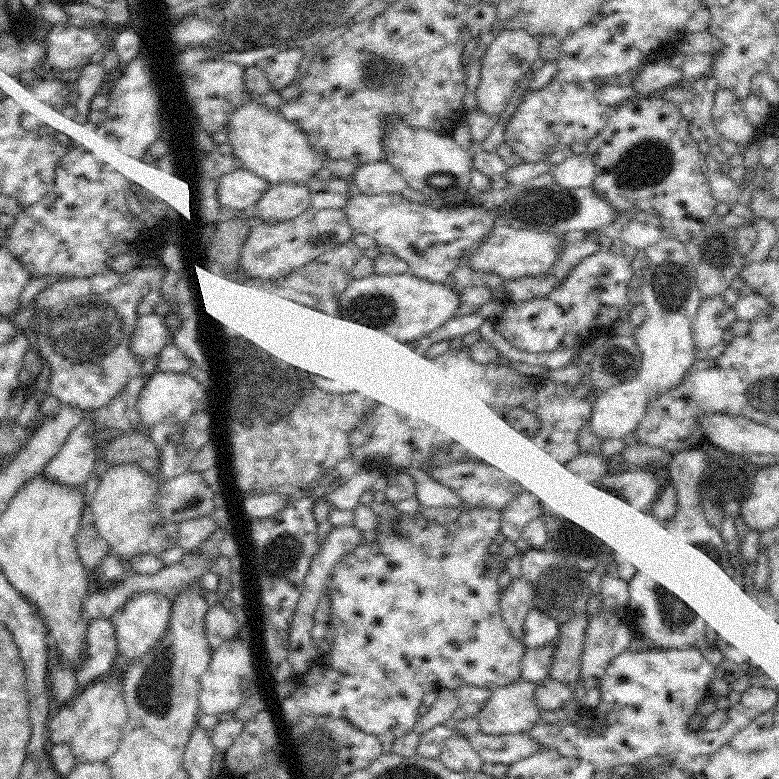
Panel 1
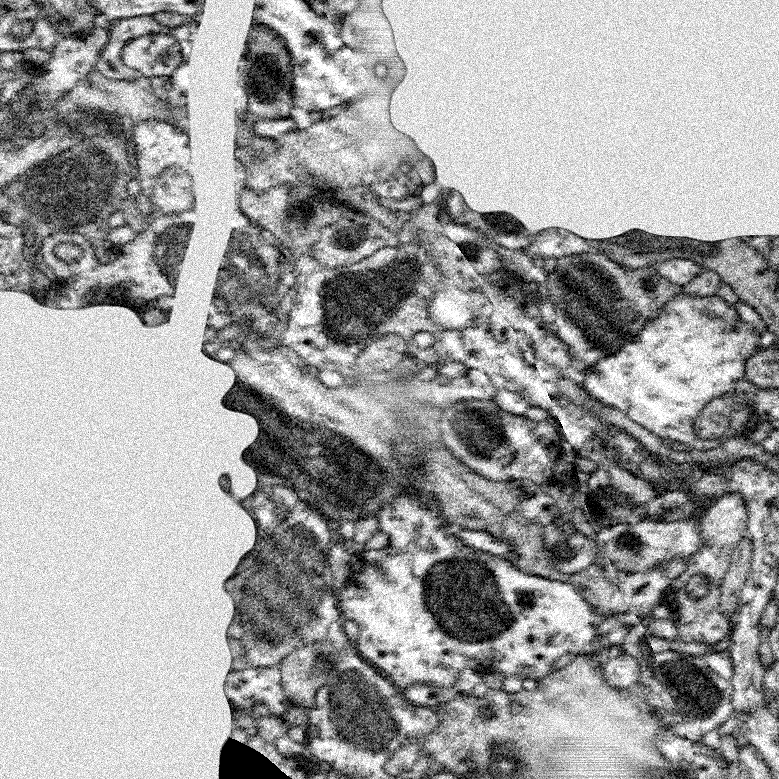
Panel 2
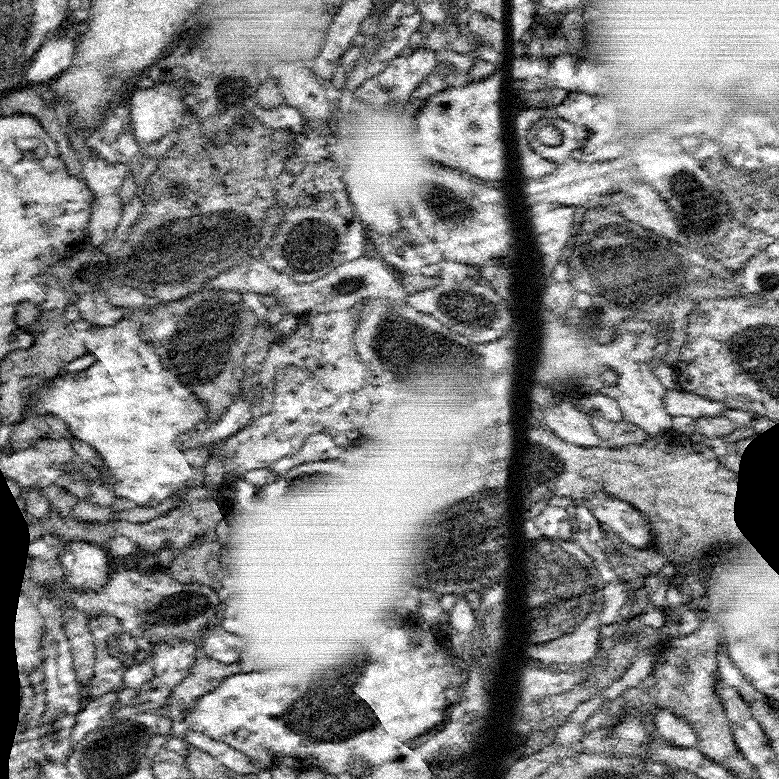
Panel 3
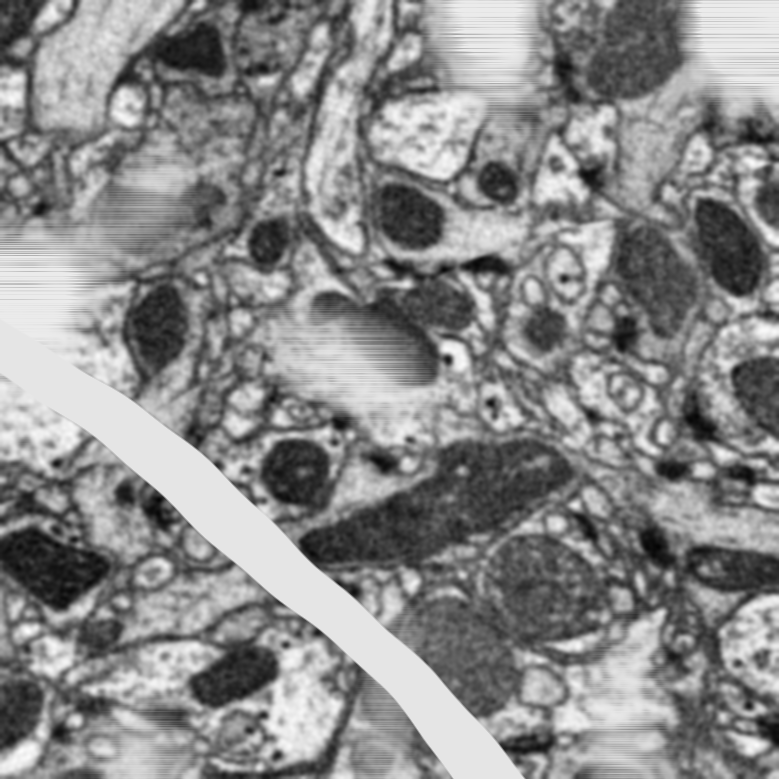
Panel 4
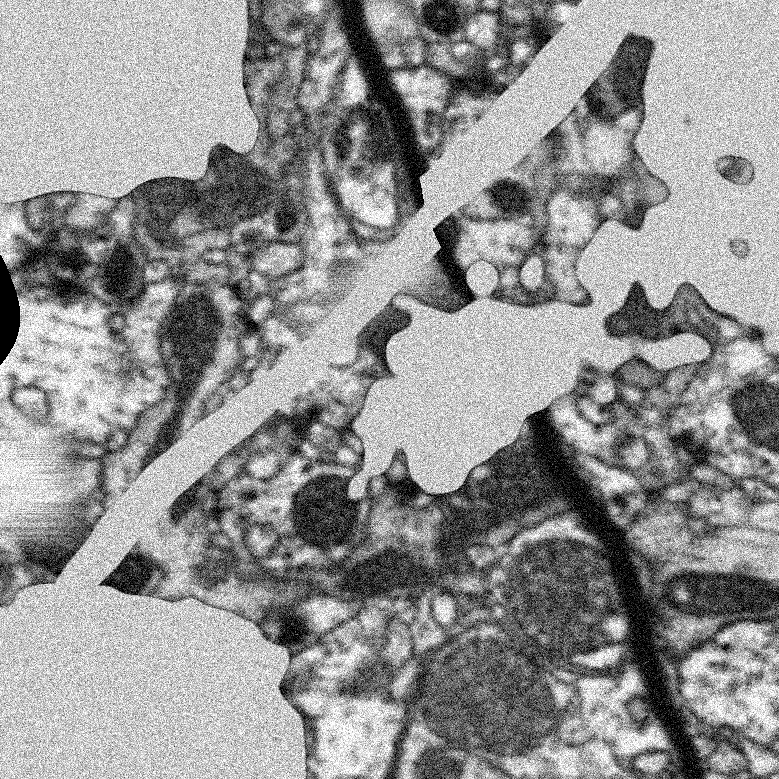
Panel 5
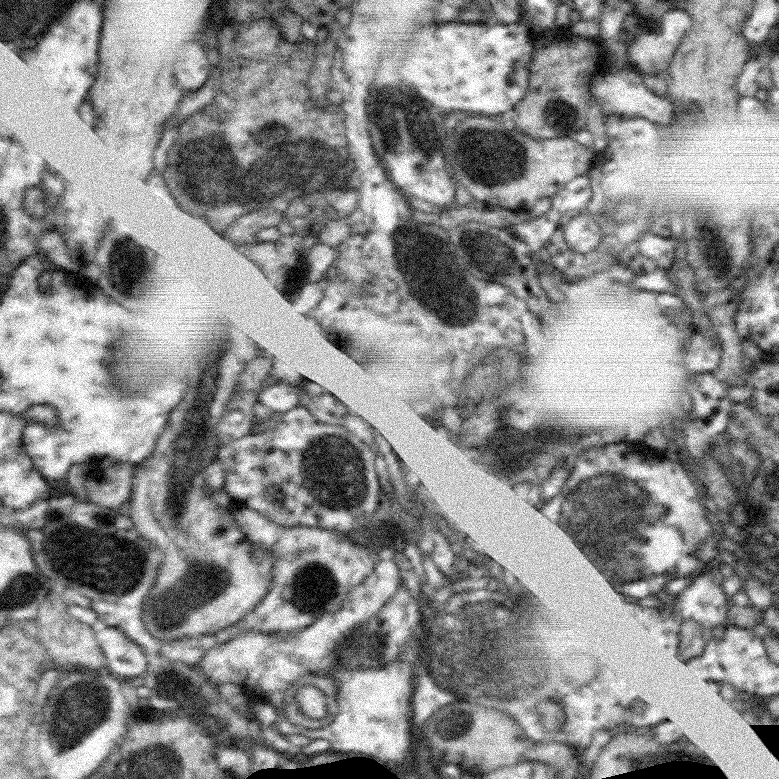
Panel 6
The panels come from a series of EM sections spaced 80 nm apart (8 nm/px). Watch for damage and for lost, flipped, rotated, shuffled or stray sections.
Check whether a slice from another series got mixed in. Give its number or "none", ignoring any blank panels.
1

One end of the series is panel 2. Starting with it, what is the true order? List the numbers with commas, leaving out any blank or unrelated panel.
2, 3, 4, 5, 6

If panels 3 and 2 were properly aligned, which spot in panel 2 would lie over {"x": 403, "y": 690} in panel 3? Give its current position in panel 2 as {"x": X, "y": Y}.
{"x": 387, "y": 622}

